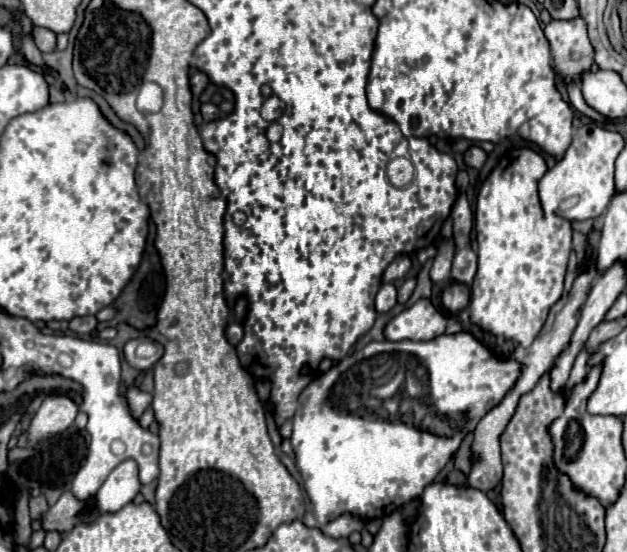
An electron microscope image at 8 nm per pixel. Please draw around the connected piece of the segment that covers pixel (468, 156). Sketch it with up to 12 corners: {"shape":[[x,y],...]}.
{"shape":[[472,146],[464,160],[472,168],[482,168],[486,162],[486,152]]}

